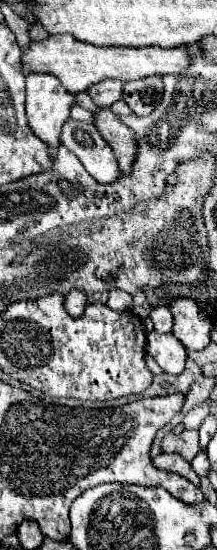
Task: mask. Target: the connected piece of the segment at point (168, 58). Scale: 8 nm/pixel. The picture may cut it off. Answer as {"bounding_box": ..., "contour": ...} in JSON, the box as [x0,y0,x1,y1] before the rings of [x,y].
{"bounding_box":[22,34,192,92],"contour":[[[56,34],[42,42],[32,42],[30,48],[22,54],[24,72],[46,72],[60,78],[62,86],[72,92],[84,92],[92,84],[116,78],[120,82],[140,80],[146,76],[164,76],[164,74],[180,74],[188,70],[192,62],[192,52],[188,46],[178,48],[160,48],[160,46],[146,46],[146,48],[122,48],[122,46],[92,46],[72,38],[70,34]]]}

